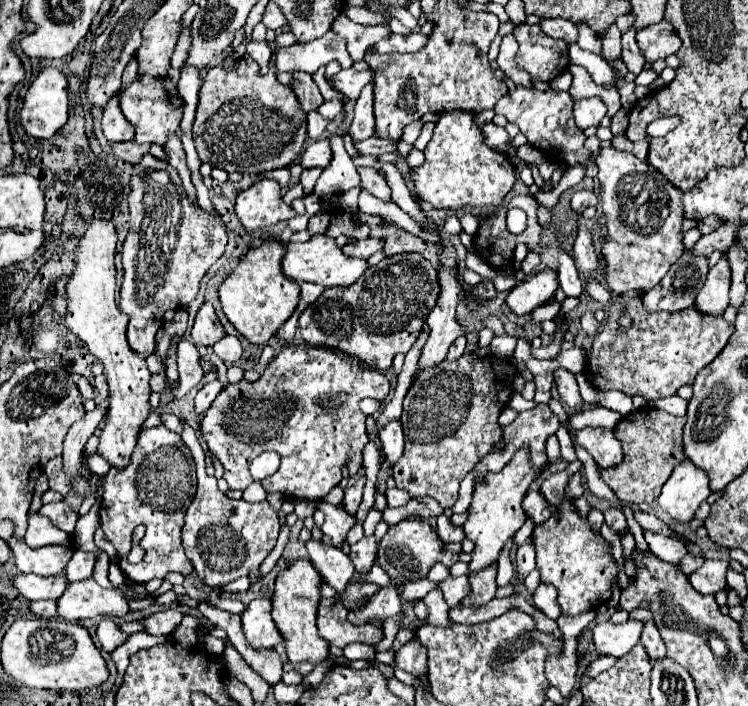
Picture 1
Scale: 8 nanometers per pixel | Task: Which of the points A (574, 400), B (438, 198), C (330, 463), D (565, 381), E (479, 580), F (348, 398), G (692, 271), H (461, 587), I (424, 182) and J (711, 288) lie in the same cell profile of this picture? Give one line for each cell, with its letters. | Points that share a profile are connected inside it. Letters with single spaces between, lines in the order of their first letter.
A D
B I
C F
E
G
H
J

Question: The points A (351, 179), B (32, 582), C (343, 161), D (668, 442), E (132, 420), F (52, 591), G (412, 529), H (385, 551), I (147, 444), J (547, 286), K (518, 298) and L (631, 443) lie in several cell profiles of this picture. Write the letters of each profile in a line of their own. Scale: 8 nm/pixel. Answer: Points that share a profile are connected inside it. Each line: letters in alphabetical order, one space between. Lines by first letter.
A C
B F
D L
E
G H
I
J K

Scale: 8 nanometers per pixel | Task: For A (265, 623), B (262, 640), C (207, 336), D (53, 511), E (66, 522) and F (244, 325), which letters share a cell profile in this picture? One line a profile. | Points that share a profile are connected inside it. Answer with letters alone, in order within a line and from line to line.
A B
C
D E
F

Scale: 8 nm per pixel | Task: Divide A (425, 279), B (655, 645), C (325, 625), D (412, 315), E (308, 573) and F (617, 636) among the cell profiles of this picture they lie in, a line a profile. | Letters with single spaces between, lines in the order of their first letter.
A D
B
C
E
F

